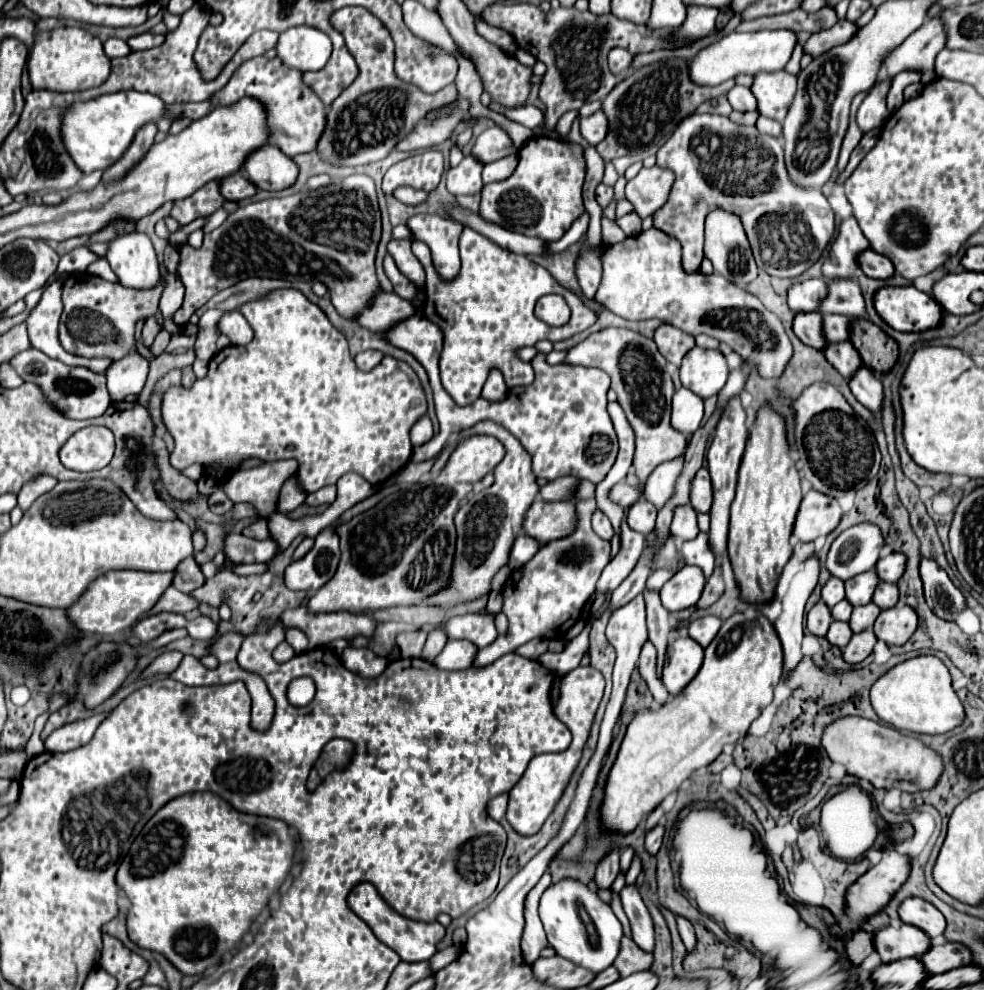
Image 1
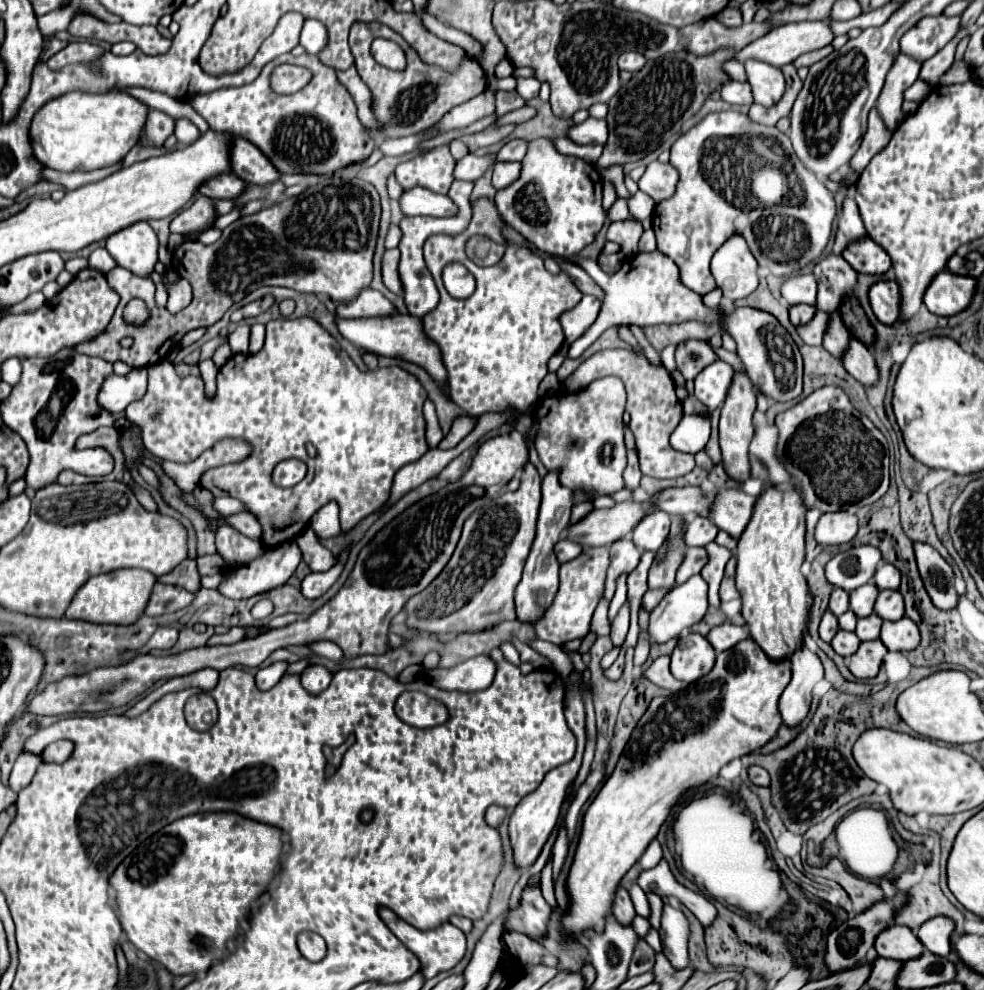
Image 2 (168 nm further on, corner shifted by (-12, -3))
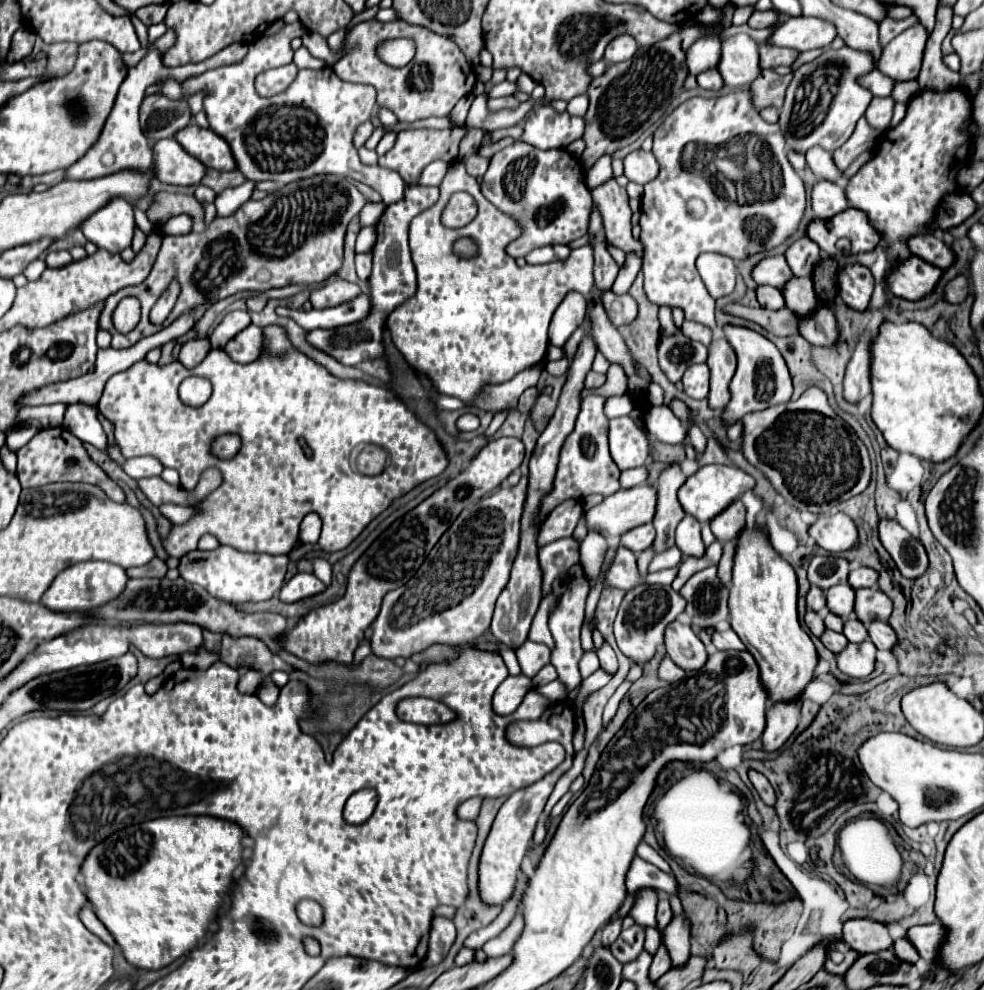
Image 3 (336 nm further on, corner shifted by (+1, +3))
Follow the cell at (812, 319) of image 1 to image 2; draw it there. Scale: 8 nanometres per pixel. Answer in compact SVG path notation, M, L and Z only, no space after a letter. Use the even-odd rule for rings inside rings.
M797 304L797 306L791 306L789 316L791 316L791 322L793 322L795 326L803 326L803 322L811 322L811 318L815 316L815 312L817 312L815 306Z

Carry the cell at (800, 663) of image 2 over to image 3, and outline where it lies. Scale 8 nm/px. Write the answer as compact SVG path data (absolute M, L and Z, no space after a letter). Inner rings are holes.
M772 704L766 712L766 730L762 734L762 744L766 752L776 752L786 744L798 726L800 704Z

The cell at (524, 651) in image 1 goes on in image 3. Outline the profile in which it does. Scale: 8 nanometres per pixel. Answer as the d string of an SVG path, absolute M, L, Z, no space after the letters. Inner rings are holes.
M508 676L494 694L494 712L496 714L512 714L524 700L526 692L530 692L532 680L528 676Z

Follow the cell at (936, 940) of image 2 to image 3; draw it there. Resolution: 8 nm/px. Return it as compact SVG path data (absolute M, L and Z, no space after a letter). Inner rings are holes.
M898 938L894 942L894 946L892 946L892 952L898 954L898 960L906 960L908 964L916 964L918 962L918 952L906 938Z

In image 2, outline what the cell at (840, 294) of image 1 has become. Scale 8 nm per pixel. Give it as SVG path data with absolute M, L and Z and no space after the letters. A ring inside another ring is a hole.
M831 254L829 258L823 258L821 262L815 264L813 270L817 282L819 282L819 294L817 294L817 310L823 312L839 312L839 302L847 294L853 294L855 284L857 284L857 270L851 270L843 258Z

